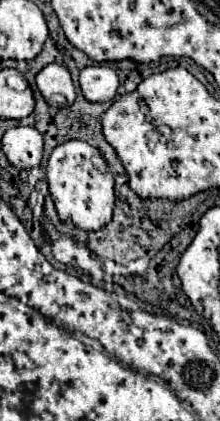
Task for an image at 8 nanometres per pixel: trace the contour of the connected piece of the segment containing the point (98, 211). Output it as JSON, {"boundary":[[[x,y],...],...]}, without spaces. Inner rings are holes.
{"boundary":[[[67,140],[59,144],[49,156],[47,182],[61,220],[71,220],[83,230],[99,230],[111,222],[115,208],[115,180],[105,158],[91,144],[83,140]]]}

